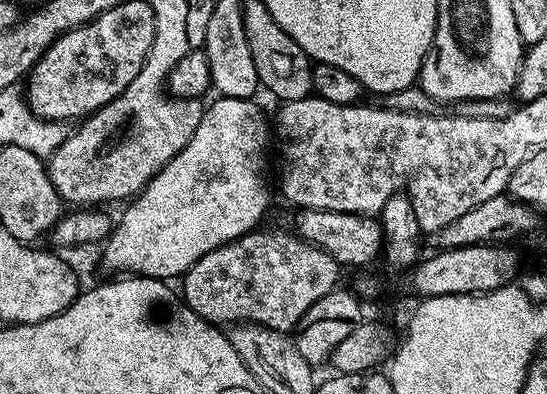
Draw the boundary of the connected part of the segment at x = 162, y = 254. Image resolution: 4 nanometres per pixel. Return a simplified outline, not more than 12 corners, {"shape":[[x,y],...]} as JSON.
{"shape":[[216,98],[103,267],[161,279],[260,226],[267,119]]}

